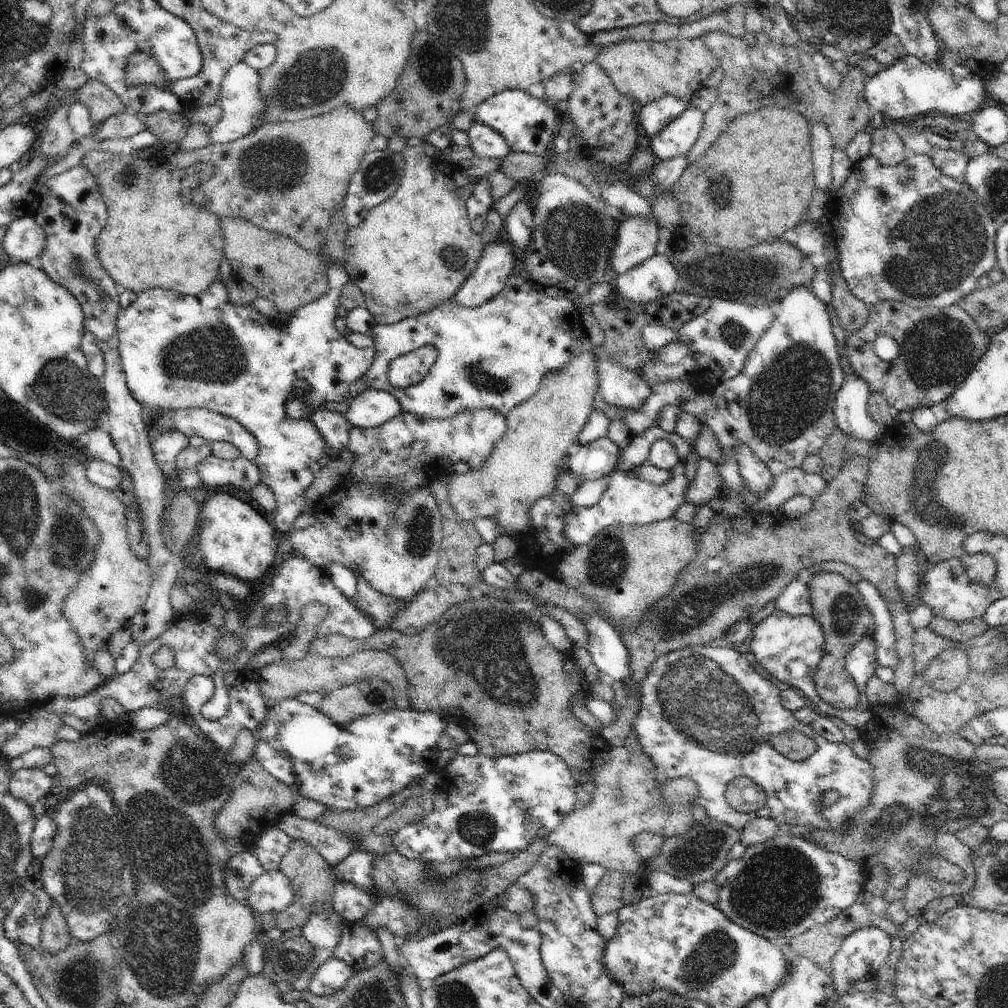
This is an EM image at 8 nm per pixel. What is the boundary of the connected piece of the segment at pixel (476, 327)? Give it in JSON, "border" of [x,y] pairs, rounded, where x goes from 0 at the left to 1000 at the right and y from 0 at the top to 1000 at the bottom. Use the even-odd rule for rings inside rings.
{"border":[[[510,269],[501,280],[498,288],[494,289],[494,292],[491,292],[484,300],[478,301],[472,306],[468,305],[459,305],[454,301],[447,301],[446,299],[438,300],[435,304],[432,304],[426,311],[419,311],[415,313],[408,313],[404,316],[399,316],[397,319],[394,319],[390,322],[375,322],[371,324],[367,335],[371,338],[372,345],[372,354],[367,367],[364,368],[353,379],[350,379],[349,383],[346,385],[347,393],[349,397],[347,400],[347,405],[341,413],[350,421],[351,424],[358,426],[366,426],[369,424],[377,423],[379,420],[382,420],[384,417],[387,417],[390,413],[393,413],[397,408],[402,410],[411,410],[414,414],[418,416],[447,416],[450,415],[454,410],[457,410],[461,407],[476,407],[479,405],[489,405],[494,409],[497,409],[502,413],[510,404],[514,403],[517,399],[520,399],[523,395],[526,395],[527,391],[530,391],[531,387],[534,387],[534,382],[538,377],[538,374],[545,370],[546,367],[555,366],[558,362],[561,362],[561,359],[563,359],[569,350],[574,348],[574,345],[577,343],[579,337],[582,335],[579,325],[577,324],[577,313],[575,306],[570,303],[571,300],[565,297],[549,297],[535,291],[533,288],[530,288],[530,285],[527,284],[524,280],[522,274],[516,269]],[[429,342],[434,345],[434,356],[431,358],[431,361],[427,364],[426,370],[412,382],[403,384],[402,386],[391,385],[386,378],[386,363],[387,360],[397,352],[405,351],[407,348],[412,348],[417,344]]]}

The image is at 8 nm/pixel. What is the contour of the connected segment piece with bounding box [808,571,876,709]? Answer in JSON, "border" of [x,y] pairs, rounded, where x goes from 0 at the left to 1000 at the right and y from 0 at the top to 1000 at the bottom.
{"border":[[[815,566],[802,578],[807,601],[806,611],[814,619],[818,629],[817,651],[807,669],[809,684],[818,697],[830,703],[844,703],[851,698],[852,685],[838,663],[839,650],[857,631],[868,631],[868,613],[857,599],[850,580],[834,569]]]}

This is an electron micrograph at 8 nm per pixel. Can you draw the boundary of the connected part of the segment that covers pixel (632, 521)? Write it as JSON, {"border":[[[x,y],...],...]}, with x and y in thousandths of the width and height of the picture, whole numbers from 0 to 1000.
{"border":[[[674,464],[672,470],[666,474],[666,477],[661,477],[656,481],[650,481],[631,474],[628,466],[629,465],[613,468],[613,466],[610,465],[604,469],[603,483],[597,490],[594,498],[587,503],[569,505],[561,513],[561,533],[563,537],[567,537],[570,543],[585,538],[591,530],[596,526],[599,526],[601,523],[612,521],[635,522],[649,517],[660,517],[661,515],[669,513],[671,507],[681,499],[681,488],[683,488],[685,477],[683,477],[683,474],[679,471],[681,470],[680,464]]]}

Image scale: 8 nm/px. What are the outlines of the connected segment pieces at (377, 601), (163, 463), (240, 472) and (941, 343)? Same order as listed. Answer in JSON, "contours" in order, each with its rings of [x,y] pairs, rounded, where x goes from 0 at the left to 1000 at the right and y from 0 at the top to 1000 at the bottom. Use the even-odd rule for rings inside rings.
{"contours":[[[[359,570],[353,572],[354,588],[349,593],[353,603],[367,612],[373,626],[389,624],[392,612],[404,602],[405,597],[377,589]]],[[[147,423],[146,428],[153,454],[160,464],[163,474],[176,475],[175,452],[188,442],[188,435],[183,433],[180,428],[165,430],[163,427],[160,428],[156,424],[149,423]]],[[[209,450],[196,458],[194,466],[201,481],[211,484],[232,482],[246,488],[259,477],[256,463],[240,452],[225,457]]],[[[874,298],[862,305],[861,319],[840,333],[839,352],[845,369],[861,380],[865,390],[874,389],[885,407],[907,409],[914,403],[925,403],[939,397],[978,351],[982,340],[983,330],[974,329],[950,302],[932,307]],[[876,331],[885,333],[892,341],[891,355],[882,360],[871,355],[866,346],[868,337]]]]}

